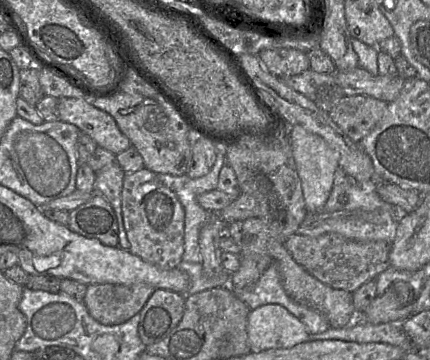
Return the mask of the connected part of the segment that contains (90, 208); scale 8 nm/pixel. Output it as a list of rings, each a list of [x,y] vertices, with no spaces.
[[[100,193],[69,212],[68,228],[86,238],[99,240],[103,245],[118,246],[118,224],[111,204]]]

